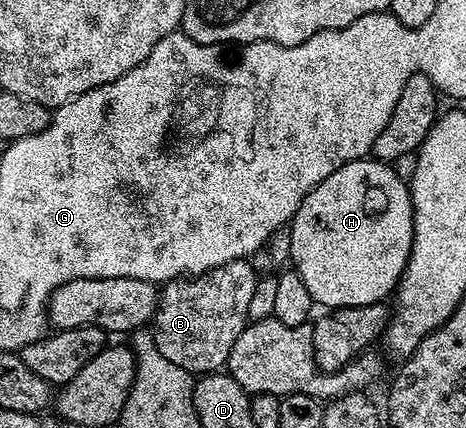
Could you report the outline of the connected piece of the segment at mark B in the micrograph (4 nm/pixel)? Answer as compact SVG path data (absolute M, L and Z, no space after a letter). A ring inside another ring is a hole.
M234 260L200 276L166 281L159 288L159 305L153 321L157 350L192 374L220 371L233 350L233 342L248 326L249 302L256 279L250 262Z

